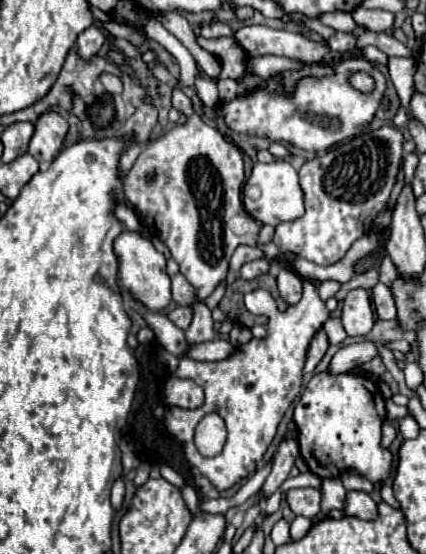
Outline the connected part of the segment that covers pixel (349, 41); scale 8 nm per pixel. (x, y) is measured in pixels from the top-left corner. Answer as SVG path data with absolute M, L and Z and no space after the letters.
M337 31L328 39L328 45L332 51L343 52L356 46L356 38L349 33Z

